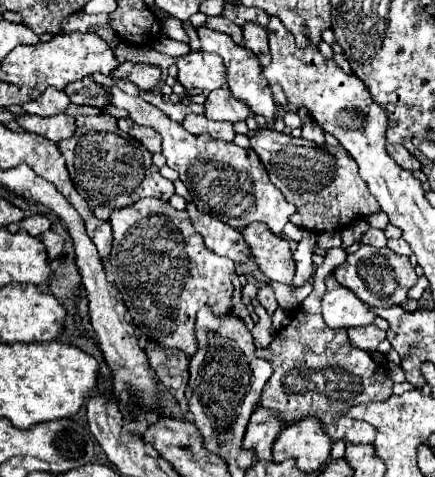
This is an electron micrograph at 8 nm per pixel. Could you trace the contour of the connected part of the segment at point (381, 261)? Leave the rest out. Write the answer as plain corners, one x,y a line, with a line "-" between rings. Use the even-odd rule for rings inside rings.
360,246
354,254
346,258
344,264
340,264
334,270
334,278
348,290
352,290
364,304
368,306
398,306
406,300
408,290
416,284
416,272
406,256
400,256
388,248
374,248
374,246

